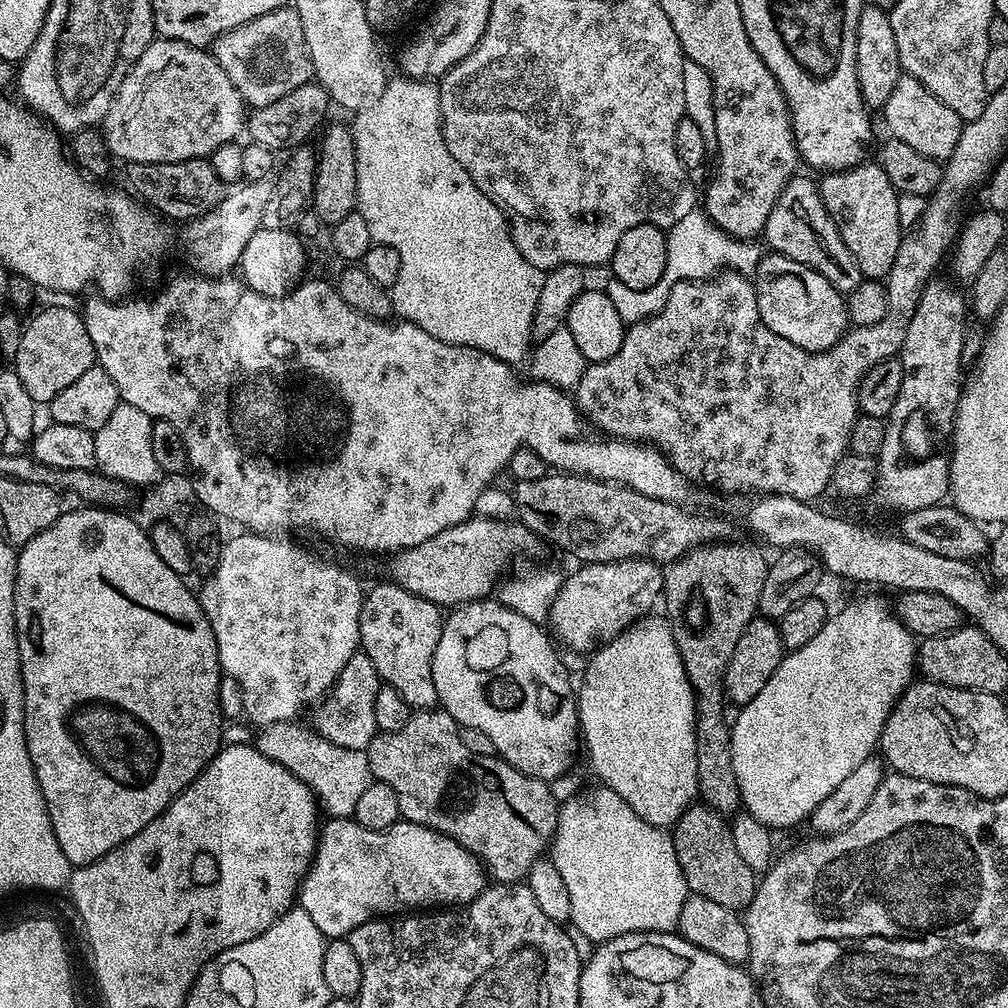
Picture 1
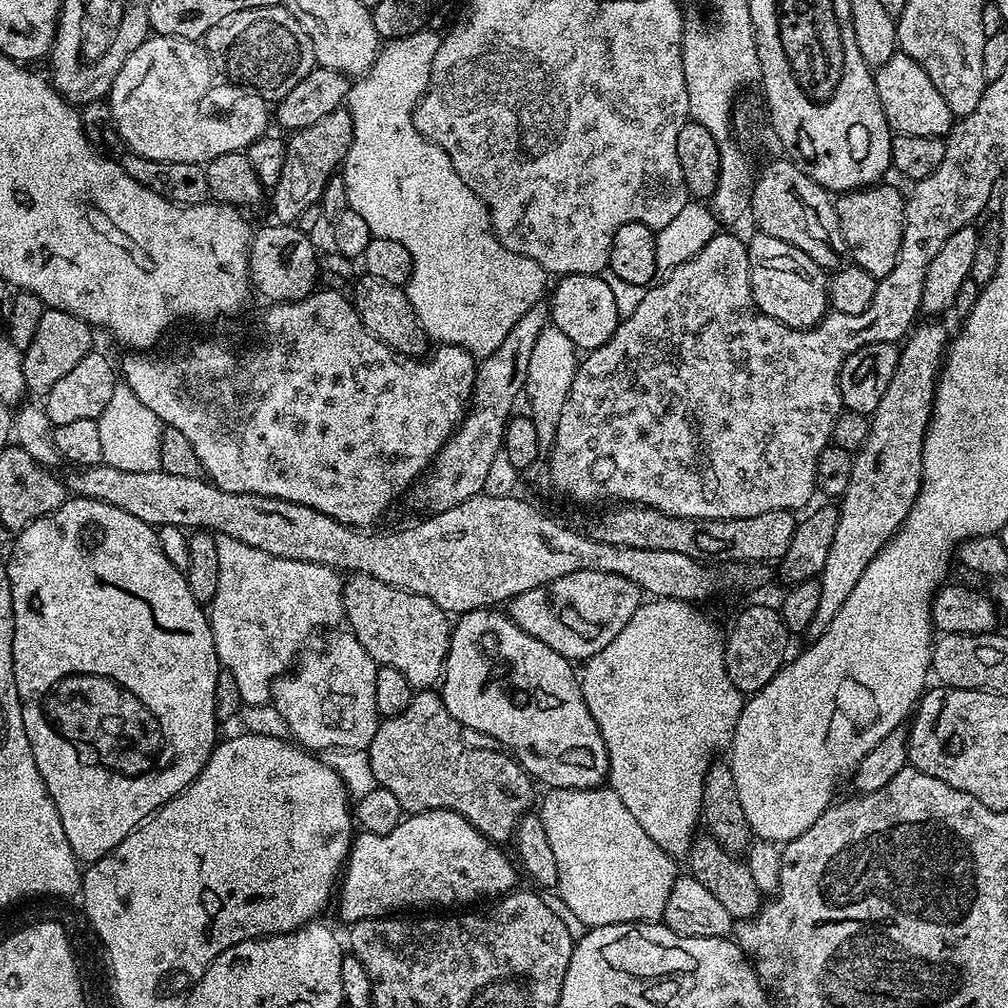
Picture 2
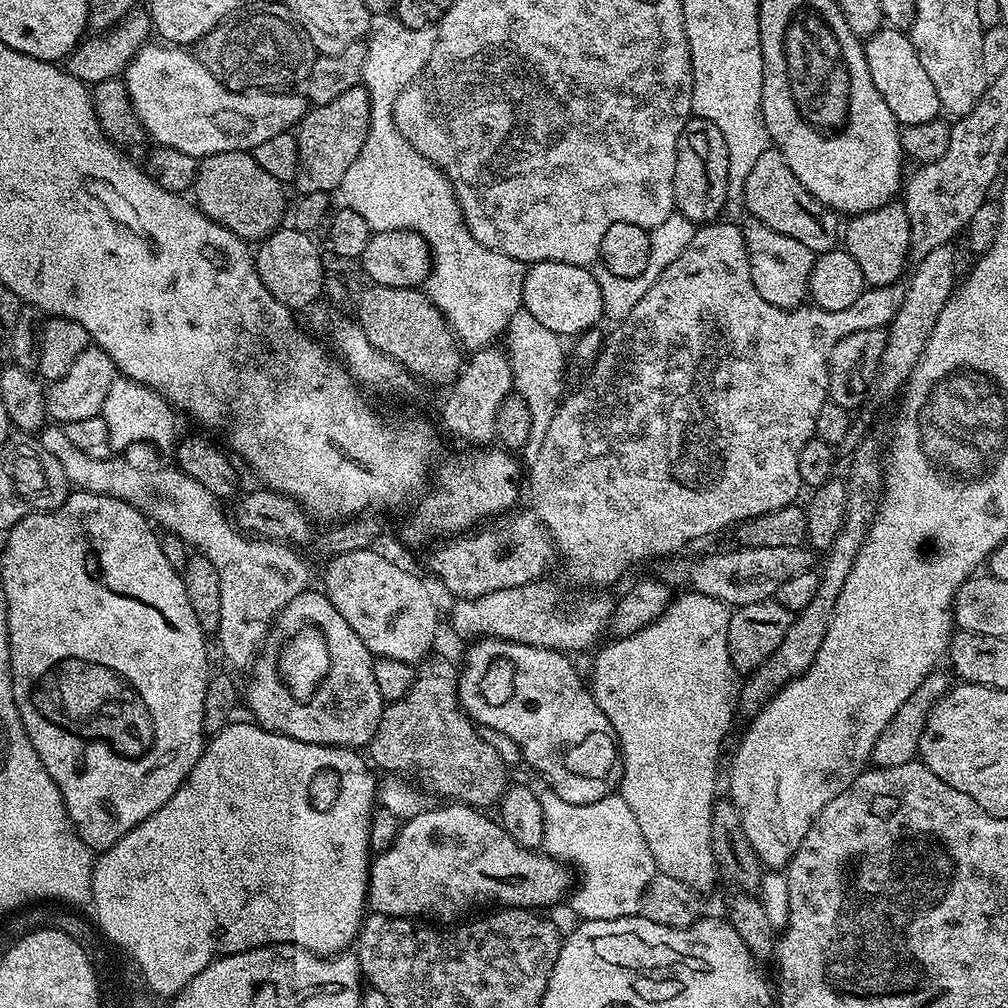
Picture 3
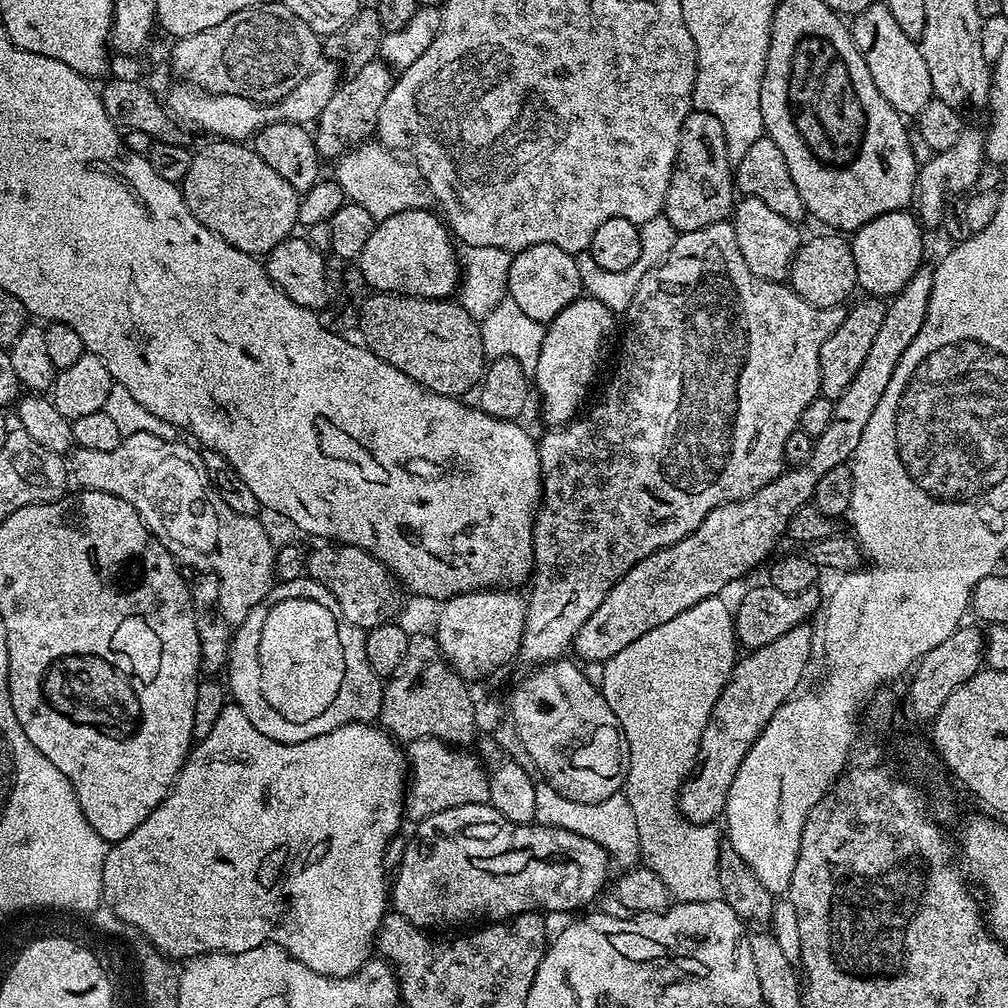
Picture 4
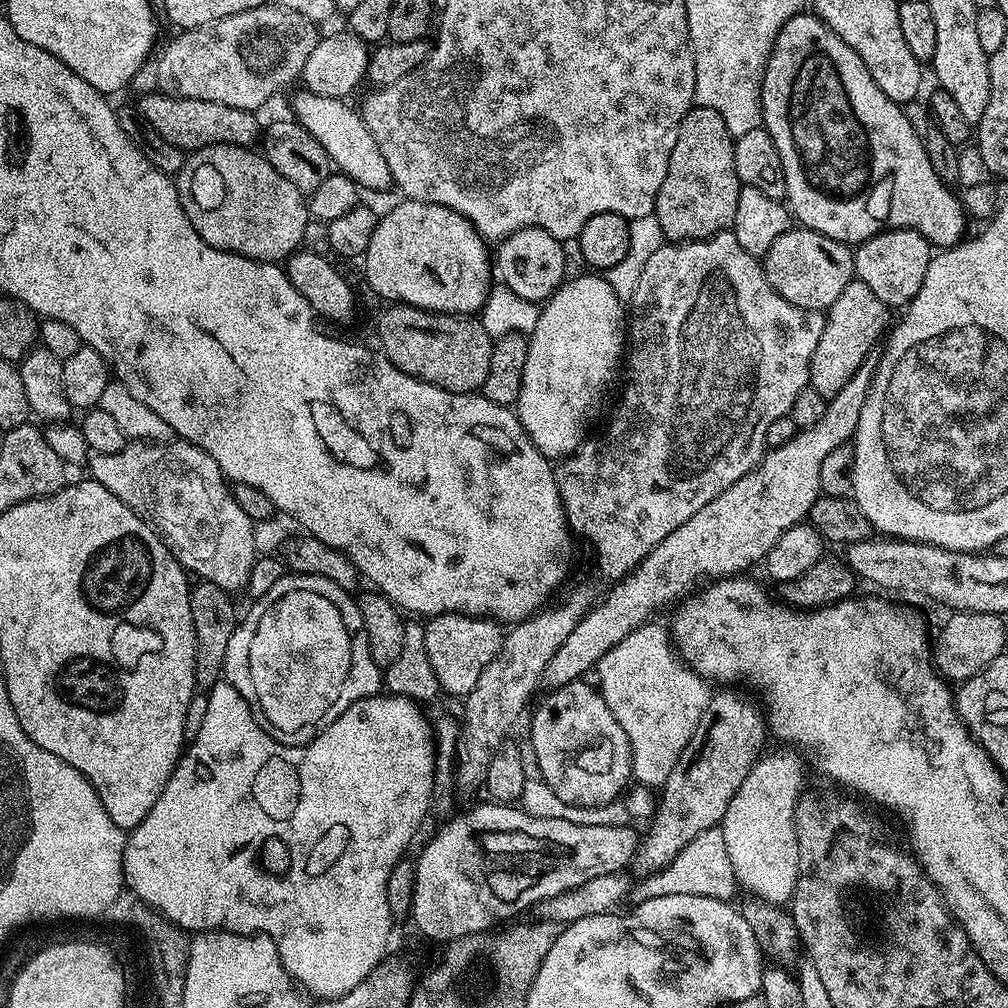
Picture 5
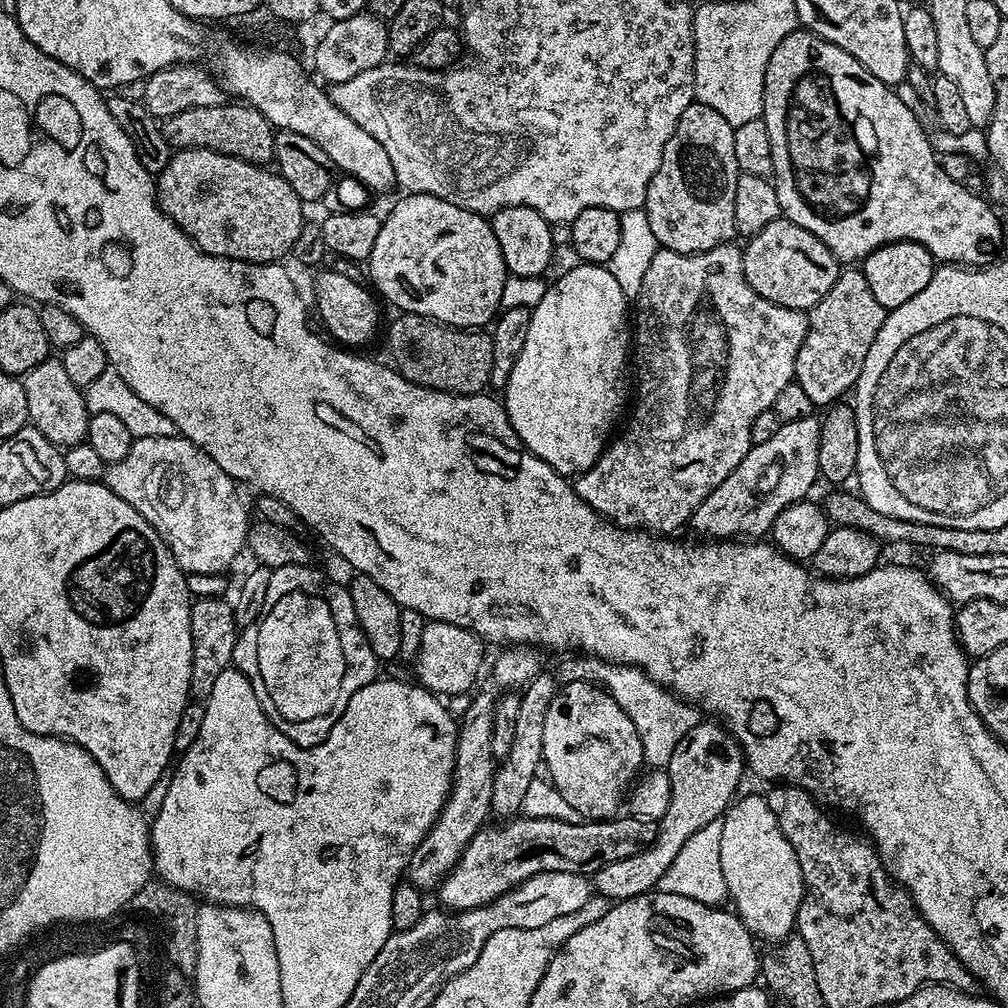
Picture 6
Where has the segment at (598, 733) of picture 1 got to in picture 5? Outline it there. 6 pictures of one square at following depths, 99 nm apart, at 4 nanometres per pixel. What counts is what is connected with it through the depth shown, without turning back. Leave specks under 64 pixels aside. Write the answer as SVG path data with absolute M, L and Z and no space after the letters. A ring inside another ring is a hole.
M657 622L643 624L634 630L618 646L614 646L596 663L594 676L600 679L598 691L600 697L610 706L610 714L626 730L626 738L632 751L632 775L637 785L644 785L653 790L659 789L670 778L670 770L680 761L682 750L690 742L694 730L698 726L698 718L708 705L710 695L709 681L700 673L685 664L667 627ZM717 826L698 834L698 838L685 846L664 871L647 877L646 884L649 893L658 896L694 894L702 898L731 901L738 889L738 881L736 871L732 869L730 854L726 850L723 827Z

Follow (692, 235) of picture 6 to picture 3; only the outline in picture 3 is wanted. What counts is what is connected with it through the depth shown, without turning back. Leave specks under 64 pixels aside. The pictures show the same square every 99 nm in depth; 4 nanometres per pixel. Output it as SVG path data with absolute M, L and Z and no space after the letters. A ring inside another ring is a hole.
M689 118L676 147L676 165L674 166L675 211L703 226L715 221L719 212L725 211L728 203L728 155L726 138L714 122L699 118Z

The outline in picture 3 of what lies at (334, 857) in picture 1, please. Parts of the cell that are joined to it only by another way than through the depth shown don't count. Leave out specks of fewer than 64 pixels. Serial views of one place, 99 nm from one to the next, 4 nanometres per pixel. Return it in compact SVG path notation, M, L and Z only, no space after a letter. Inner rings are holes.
M448 802L445 805L445 808L429 807L417 817L403 821L395 842L371 861L368 904L372 912L382 912L385 916L452 922L457 919L456 908L468 908L479 900L497 900L497 905L509 908L548 910L544 908L569 895L569 869L561 861L540 850L520 848L518 842L506 834L503 826L493 817L491 820L483 811L459 802Z

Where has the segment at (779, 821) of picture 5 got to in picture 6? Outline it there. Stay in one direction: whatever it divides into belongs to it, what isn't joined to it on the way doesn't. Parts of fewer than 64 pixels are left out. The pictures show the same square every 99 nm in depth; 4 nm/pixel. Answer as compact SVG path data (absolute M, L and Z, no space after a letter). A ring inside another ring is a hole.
M763 795L742 796L722 817L722 878L726 878L731 903L736 903L735 915L753 937L779 942L793 935L796 926L796 915L804 897L802 870L767 799Z

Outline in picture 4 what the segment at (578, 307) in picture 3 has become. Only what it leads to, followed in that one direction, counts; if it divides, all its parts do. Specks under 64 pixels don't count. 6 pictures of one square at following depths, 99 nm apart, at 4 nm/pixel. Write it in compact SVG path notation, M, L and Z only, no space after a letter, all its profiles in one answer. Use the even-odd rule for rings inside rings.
M531 244L529 248L513 255L507 295L514 302L518 302L522 314L541 322L550 322L562 309L569 308L581 292L579 270L573 253L553 244Z

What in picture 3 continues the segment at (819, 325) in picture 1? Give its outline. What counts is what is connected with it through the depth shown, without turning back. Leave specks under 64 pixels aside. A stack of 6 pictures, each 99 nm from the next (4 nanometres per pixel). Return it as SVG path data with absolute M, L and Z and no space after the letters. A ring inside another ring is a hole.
M759 222L745 223L742 231L748 244L748 261L758 294L779 308L801 307L808 296L808 276L812 273L814 253L802 246L802 242L794 242L794 238L786 238L786 234L778 234L778 230L770 230L770 226Z

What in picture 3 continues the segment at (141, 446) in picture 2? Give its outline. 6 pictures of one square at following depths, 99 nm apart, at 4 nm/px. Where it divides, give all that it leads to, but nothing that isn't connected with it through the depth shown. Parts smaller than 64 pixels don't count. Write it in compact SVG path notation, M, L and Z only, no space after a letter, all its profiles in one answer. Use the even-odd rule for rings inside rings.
M117 375L114 386L106 393L100 415L110 430L110 446L113 450L128 450L135 444L153 444L156 448L171 449L177 443L176 416L171 404L152 388L134 382L129 376Z

